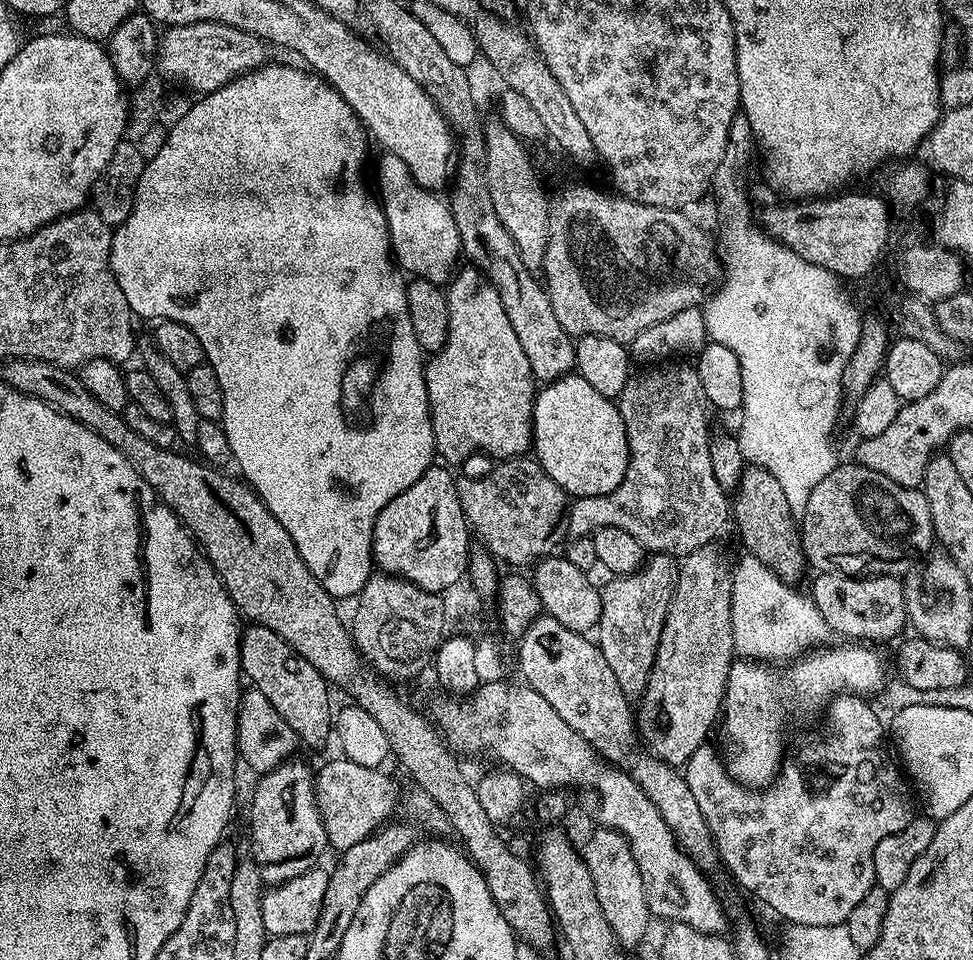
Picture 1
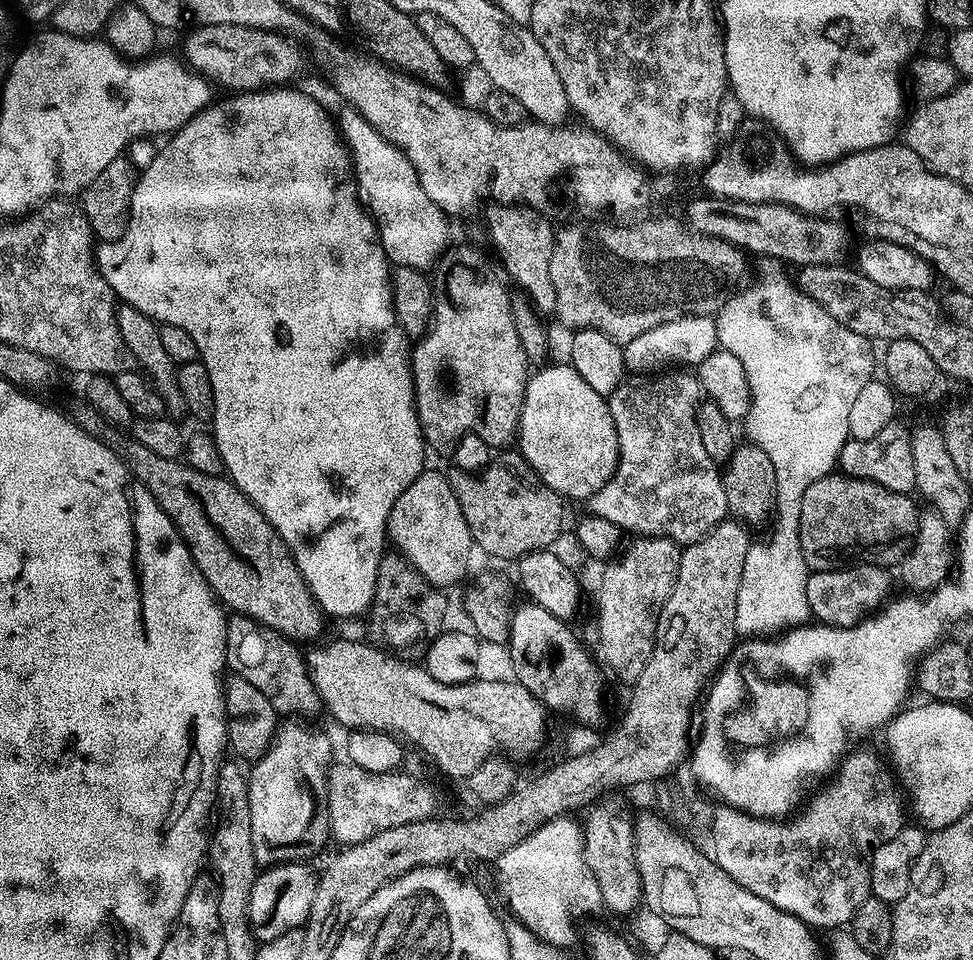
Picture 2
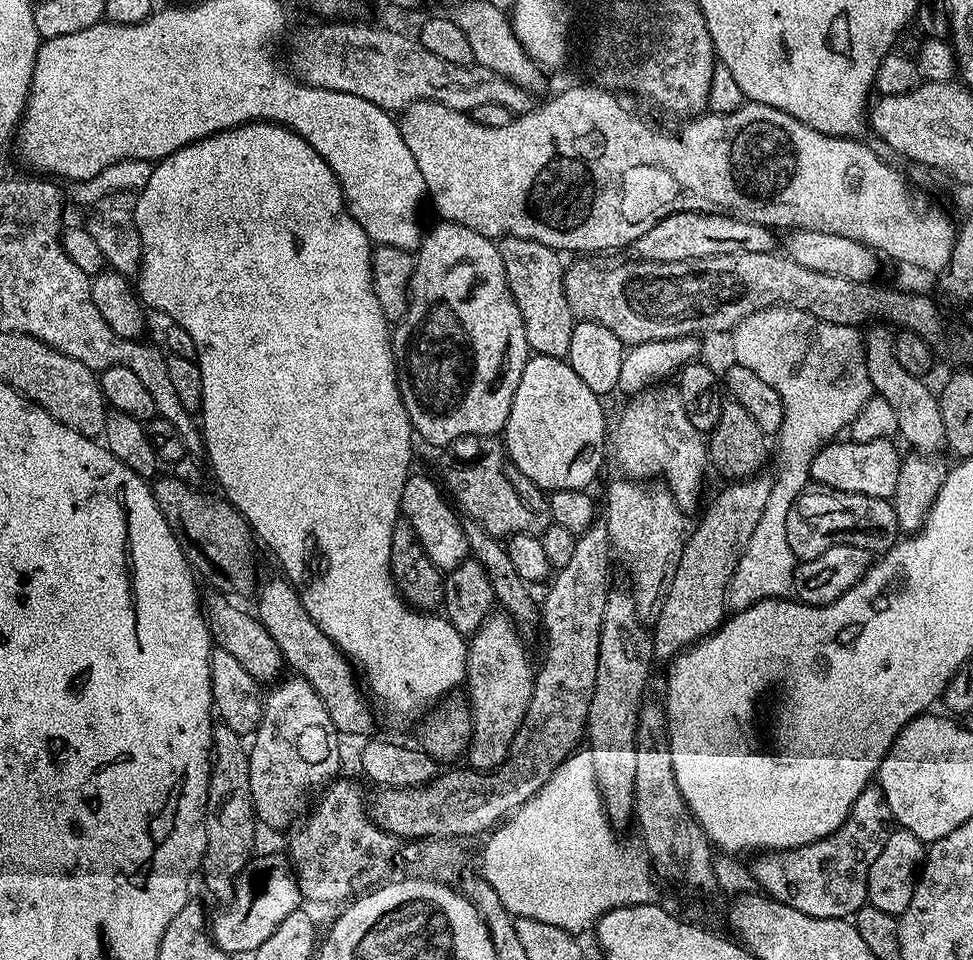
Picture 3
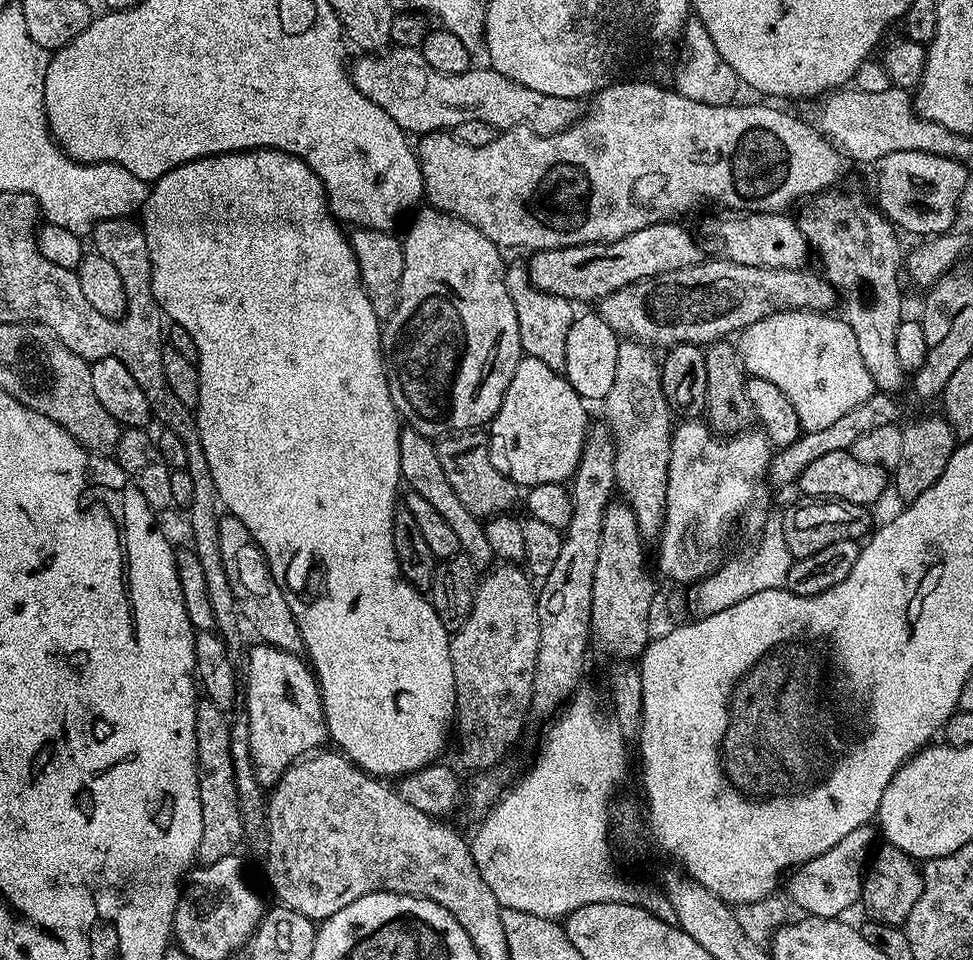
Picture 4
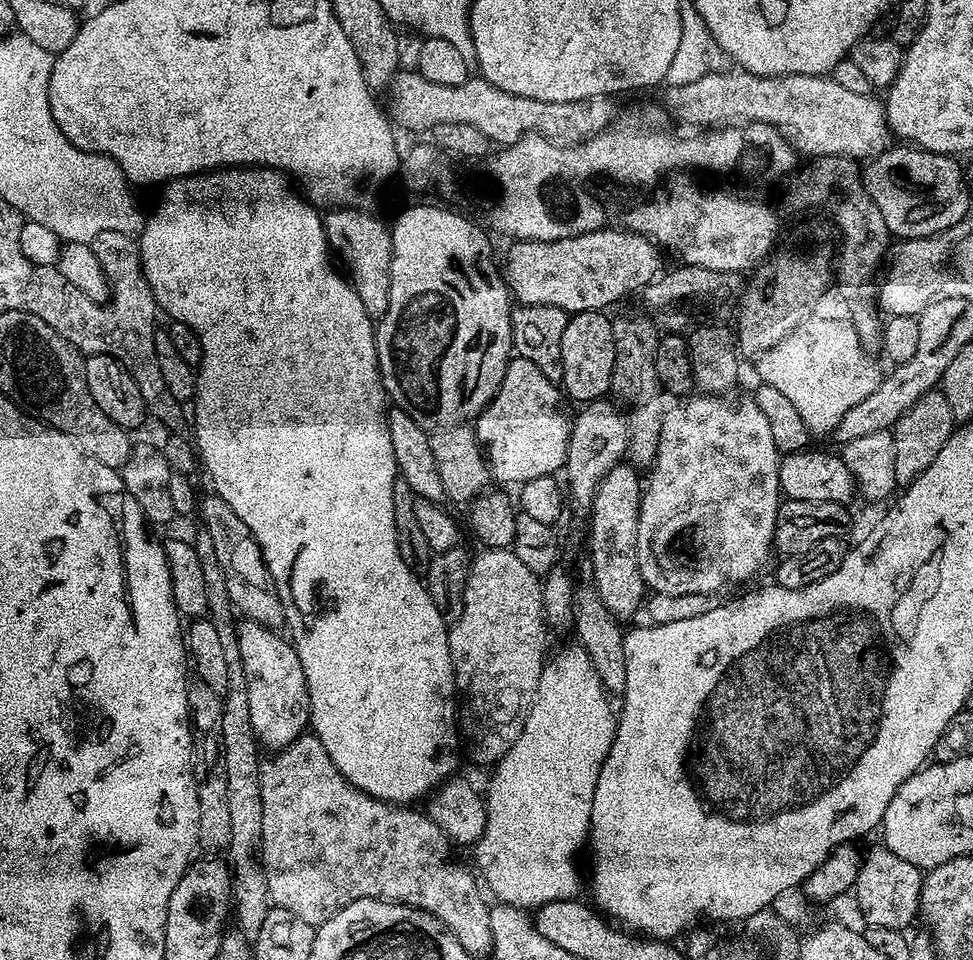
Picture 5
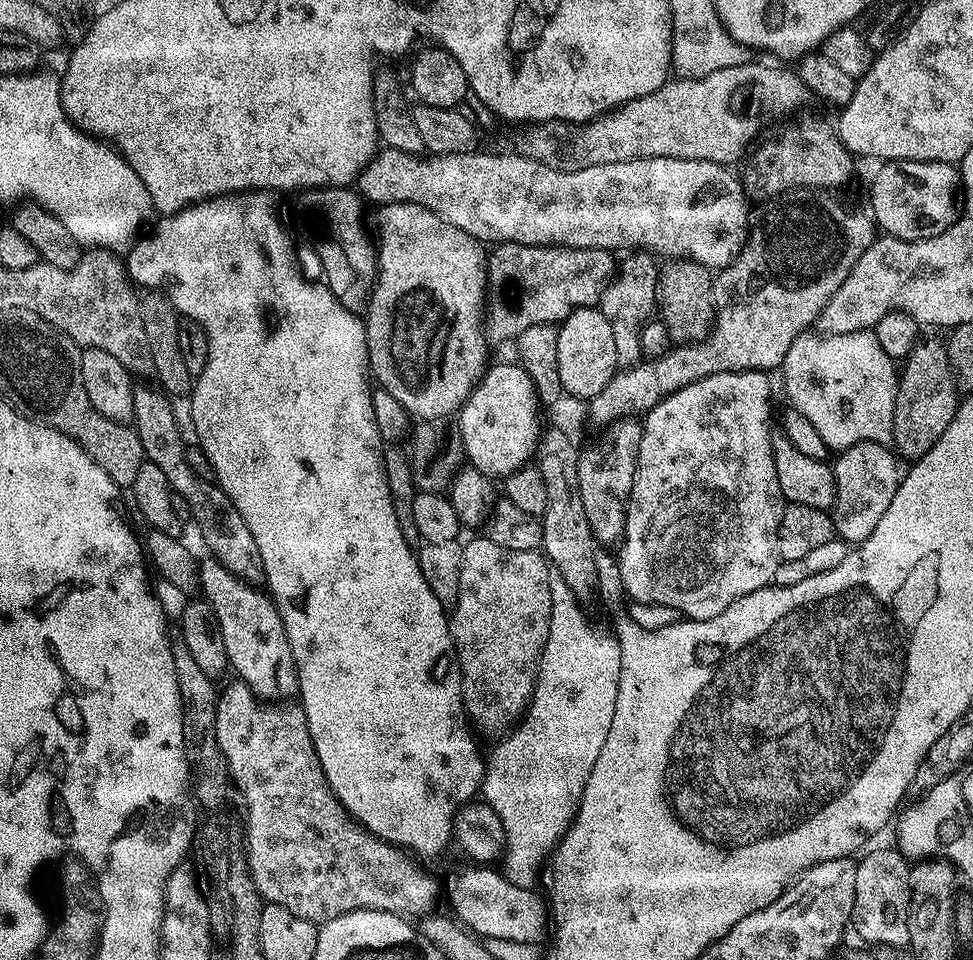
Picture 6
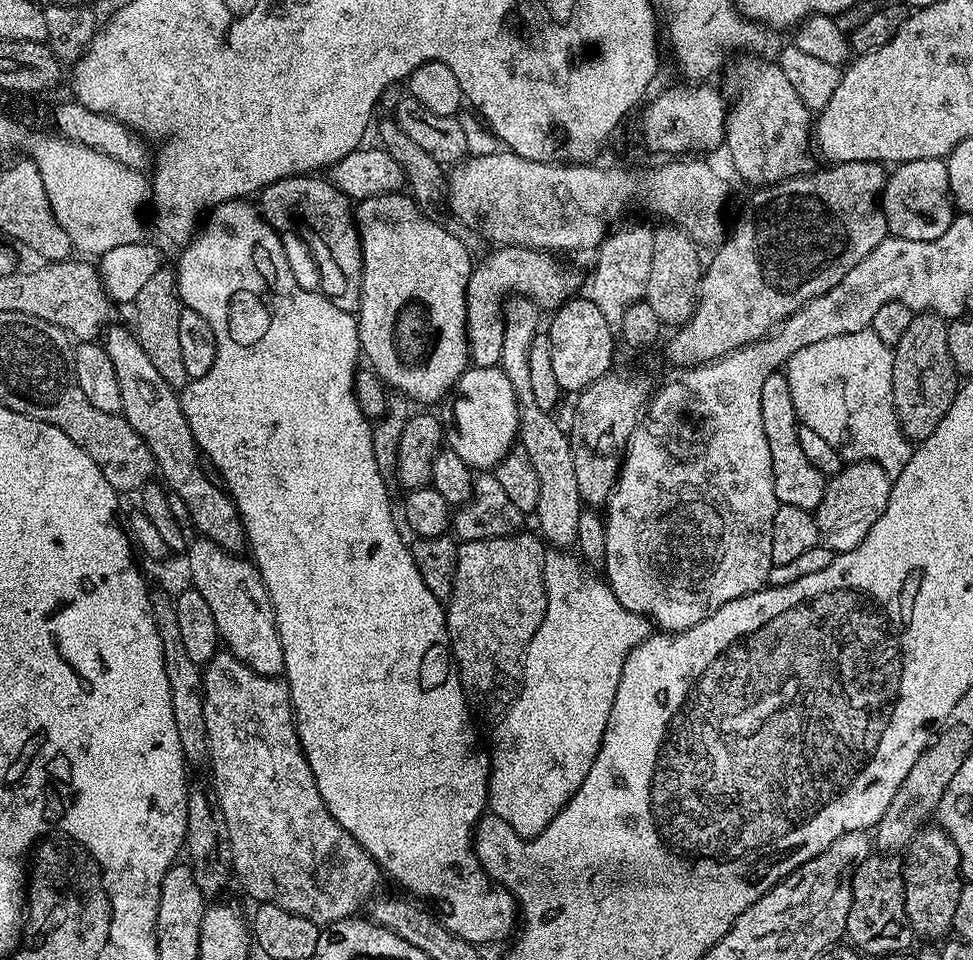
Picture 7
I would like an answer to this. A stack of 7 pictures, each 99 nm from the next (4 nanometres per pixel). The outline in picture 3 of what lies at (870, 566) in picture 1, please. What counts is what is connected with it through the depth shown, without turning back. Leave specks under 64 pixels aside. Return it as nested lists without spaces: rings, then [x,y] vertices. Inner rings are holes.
[[[801,491],[786,517],[786,538],[797,561],[818,558],[826,554],[830,546],[839,544],[862,546],[862,550],[873,554],[886,553],[896,545],[901,531],[898,518],[888,500],[849,492],[815,491]]]

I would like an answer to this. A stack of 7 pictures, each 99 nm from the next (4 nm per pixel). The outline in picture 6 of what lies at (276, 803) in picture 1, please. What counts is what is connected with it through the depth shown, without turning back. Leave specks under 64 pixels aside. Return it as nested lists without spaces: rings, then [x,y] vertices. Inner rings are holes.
[[[204,558],[199,561],[200,566],[200,586],[199,591],[203,599],[211,604],[214,614],[218,618],[218,626],[222,630],[222,642],[226,642],[226,654],[231,671],[237,672],[239,679],[247,686],[255,696],[260,697],[265,702],[288,702],[297,695],[300,690],[298,674],[296,673],[296,663],[294,654],[290,650],[290,642],[286,638],[284,623],[280,617],[275,603],[263,591],[251,584],[239,580],[226,566],[222,566],[217,560]]]

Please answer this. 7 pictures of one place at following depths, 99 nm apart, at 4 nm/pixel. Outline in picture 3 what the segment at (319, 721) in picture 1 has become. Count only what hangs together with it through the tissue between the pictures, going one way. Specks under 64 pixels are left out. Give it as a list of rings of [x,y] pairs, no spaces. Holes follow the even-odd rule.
[[[219,590],[203,593],[202,607],[206,613],[208,633],[212,635],[213,645],[224,648],[226,654],[234,654],[234,658],[238,658],[238,662],[242,662],[242,666],[246,666],[248,673],[260,681],[261,685],[271,685],[277,679],[275,676],[280,671],[285,671],[283,654],[278,650],[274,638],[270,638],[266,626],[262,626],[255,615],[247,616],[238,605],[231,604],[228,600],[231,599]]]

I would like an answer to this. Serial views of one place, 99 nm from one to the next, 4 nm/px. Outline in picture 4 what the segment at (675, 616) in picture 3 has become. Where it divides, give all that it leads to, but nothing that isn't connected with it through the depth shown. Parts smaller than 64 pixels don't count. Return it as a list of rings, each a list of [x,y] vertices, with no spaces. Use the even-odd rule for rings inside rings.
[[[877,391],[866,402],[854,406],[854,410],[842,414],[842,418],[836,419],[832,425],[826,426],[823,430],[804,432],[790,446],[776,448],[772,454],[772,461],[768,464],[767,483],[772,486],[775,484],[795,485],[799,481],[802,470],[806,470],[810,462],[822,458],[822,454],[847,452],[854,442],[858,442],[858,438],[862,438],[862,434],[870,434],[870,430],[878,430],[878,426],[897,423],[901,418],[899,417],[900,404],[896,399],[895,395]]]

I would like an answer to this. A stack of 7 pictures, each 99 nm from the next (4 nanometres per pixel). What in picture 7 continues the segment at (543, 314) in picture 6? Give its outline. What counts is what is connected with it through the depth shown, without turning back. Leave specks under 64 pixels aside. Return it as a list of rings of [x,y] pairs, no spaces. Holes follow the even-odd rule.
[[[500,246],[484,261],[477,263],[466,286],[466,330],[468,331],[468,355],[478,368],[494,368],[500,362],[500,347],[504,333],[502,299],[509,294],[527,296],[541,310],[555,310],[581,291],[580,272],[576,268],[563,268],[555,264],[553,257],[543,250],[529,247]]]

